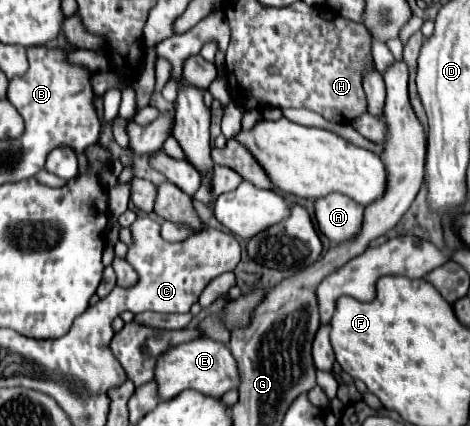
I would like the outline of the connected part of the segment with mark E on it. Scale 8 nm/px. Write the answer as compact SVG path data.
M200 337L176 347L170 347L156 359L154 367L154 381L158 385L158 397L162 401L168 401L176 397L184 389L194 389L198 393L210 395L210 397L222 397L228 389L238 387L238 369L236 361L230 353L230 349L224 343L212 341L208 337Z

